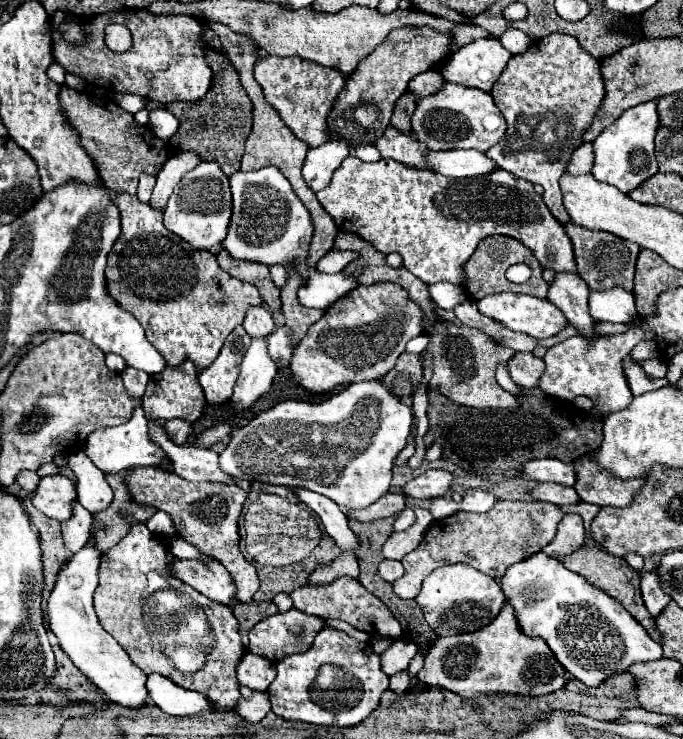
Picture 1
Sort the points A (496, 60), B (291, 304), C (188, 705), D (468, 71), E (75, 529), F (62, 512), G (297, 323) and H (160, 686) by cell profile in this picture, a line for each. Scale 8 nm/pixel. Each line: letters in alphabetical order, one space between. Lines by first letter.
A D
B G
C H
E
F

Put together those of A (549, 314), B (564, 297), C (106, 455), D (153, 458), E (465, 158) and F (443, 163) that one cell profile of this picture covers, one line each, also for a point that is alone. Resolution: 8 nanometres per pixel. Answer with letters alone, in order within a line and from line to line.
A
B
C D
E F

